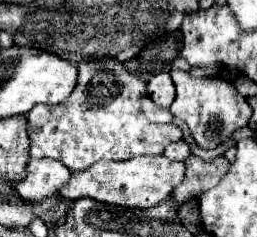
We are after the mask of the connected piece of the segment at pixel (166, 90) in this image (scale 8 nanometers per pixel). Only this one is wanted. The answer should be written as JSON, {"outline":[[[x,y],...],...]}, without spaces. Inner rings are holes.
{"outline":[[[158,73],[150,79],[148,83],[148,95],[158,107],[170,107],[176,93],[174,93],[174,83],[170,79],[170,73]]]}

